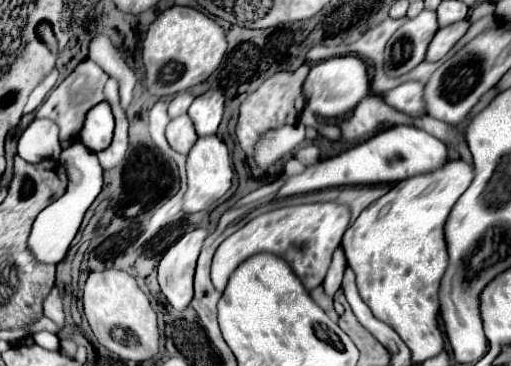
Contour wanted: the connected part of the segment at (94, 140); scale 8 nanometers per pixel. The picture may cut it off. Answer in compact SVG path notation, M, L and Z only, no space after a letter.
M108 103L90 109L90 113L86 115L86 125L82 127L82 133L78 137L94 153L110 147L114 137L114 115Z

